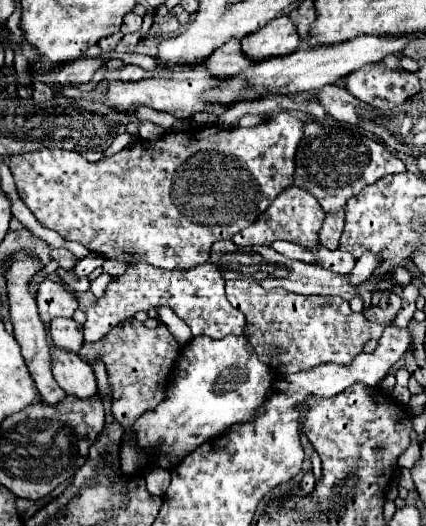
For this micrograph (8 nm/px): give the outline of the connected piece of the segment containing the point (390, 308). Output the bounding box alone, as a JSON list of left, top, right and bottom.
[363,293,401,323]

